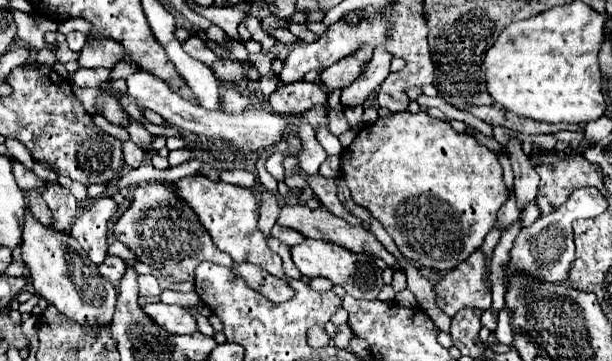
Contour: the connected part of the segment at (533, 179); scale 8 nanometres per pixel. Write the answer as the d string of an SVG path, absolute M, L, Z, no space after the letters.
M509 139L509 143L505 145L509 149L509 159L513 165L513 193L517 199L517 207L519 211L525 211L525 207L535 201L537 197L537 187L539 187L539 175L535 173L535 169L531 167L529 157L521 151L521 141L519 139Z

